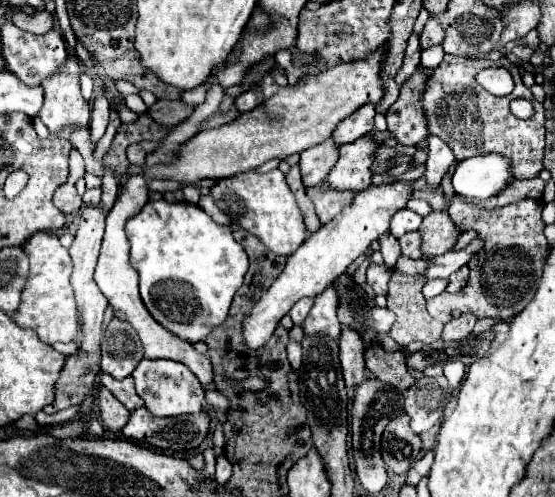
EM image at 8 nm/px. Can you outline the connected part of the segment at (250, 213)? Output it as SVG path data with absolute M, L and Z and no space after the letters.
M251 169L233 177L215 179L209 195L225 215L231 215L233 205L233 223L259 237L277 255L291 255L305 241L301 211L291 189L285 183L285 175L281 173L281 169L271 169L267 173L257 173L255 169Z

